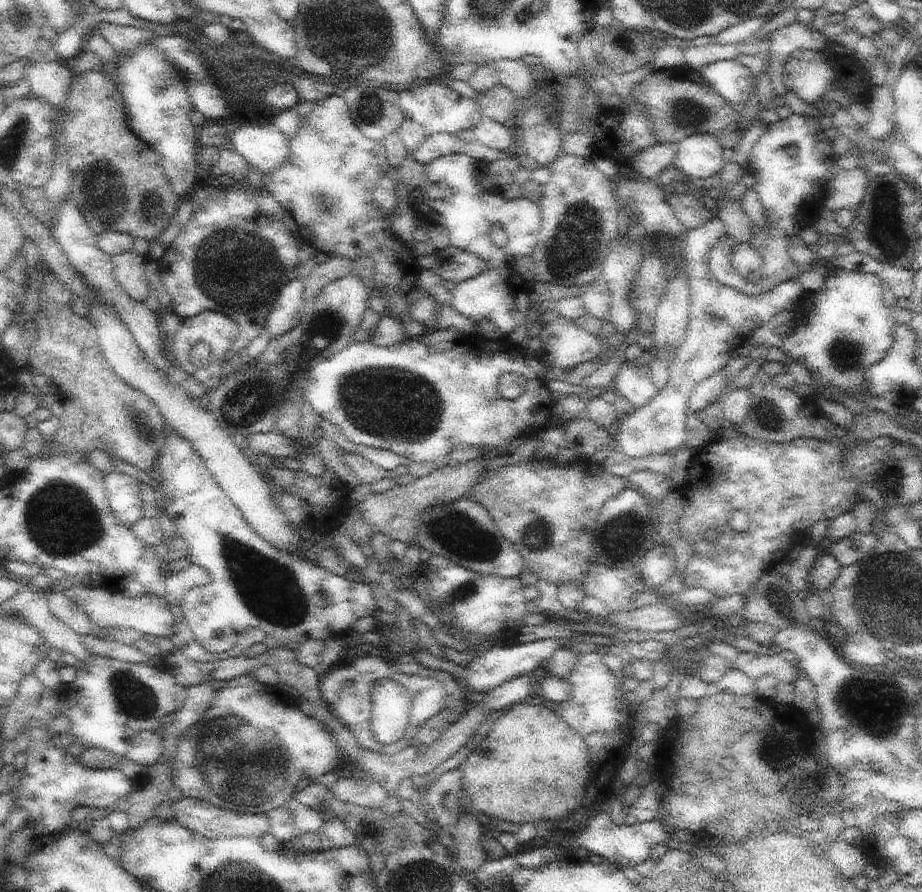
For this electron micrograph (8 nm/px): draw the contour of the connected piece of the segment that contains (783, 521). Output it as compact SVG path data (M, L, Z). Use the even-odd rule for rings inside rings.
M739 431L739 433L736 438L732 439L726 439L721 434L712 436L711 440L706 442L704 446L698 448L698 454L696 454L696 456L690 460L690 464L688 464L684 484L677 488L684 496L684 500L686 500L686 505L682 509L682 512L680 512L676 523L680 530L679 536L691 542L692 546L692 556L690 556L690 559L684 567L681 568L680 575L683 579L682 582L684 582L686 588L704 588L713 593L716 598L729 595L743 595L745 598L750 597L756 582L762 577L762 574L765 574L772 568L779 567L780 564L788 560L788 555L793 547L797 545L805 547L808 545L811 531L815 524L822 520L829 521L840 514L851 511L854 504L858 502L858 488L862 486L862 482L876 478L876 472L878 472L881 462L892 457L892 450L895 450L897 446L897 440L890 438L890 436L880 436L880 438L875 438L870 442L866 440L862 440L862 442L855 440L855 446L845 449L842 446L842 440L839 436L832 438L832 440L826 440L826 442L824 442L824 440L818 440L818 438L794 438L792 442L778 442L778 444L774 444L774 442L764 442L764 440L751 438L748 434L743 434L741 431ZM740 508L746 510L748 516L750 516L750 518L748 518L748 530L745 532L736 532L730 524L732 514L734 514L736 510L740 510ZM709 529L714 529L718 532L716 540L709 540L704 537Z

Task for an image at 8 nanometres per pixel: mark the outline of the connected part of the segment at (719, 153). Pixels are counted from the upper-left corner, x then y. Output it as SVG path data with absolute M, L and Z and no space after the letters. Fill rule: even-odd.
M694 134L678 145L675 166L693 179L706 180L714 174L720 174L727 161L723 156L723 147L712 134Z

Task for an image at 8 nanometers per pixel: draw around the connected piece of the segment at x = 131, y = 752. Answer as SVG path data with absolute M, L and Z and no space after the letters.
M142 730L136 734L126 752L126 757L130 761L136 762L142 766L154 766L164 754L164 740L158 732L152 730Z

